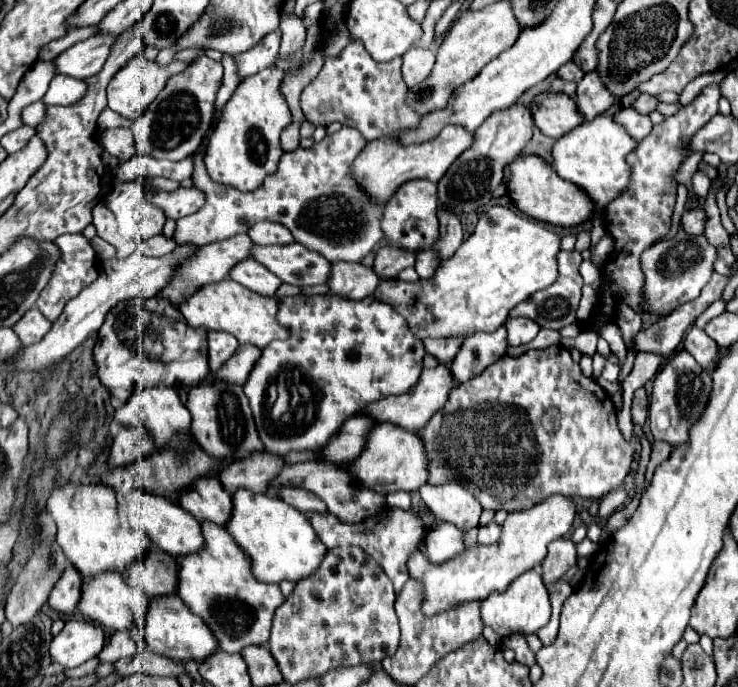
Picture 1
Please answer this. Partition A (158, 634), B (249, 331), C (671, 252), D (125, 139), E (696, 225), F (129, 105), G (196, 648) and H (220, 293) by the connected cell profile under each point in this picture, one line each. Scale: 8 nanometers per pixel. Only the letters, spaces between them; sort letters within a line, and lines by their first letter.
A G
B H
C
D
E
F

